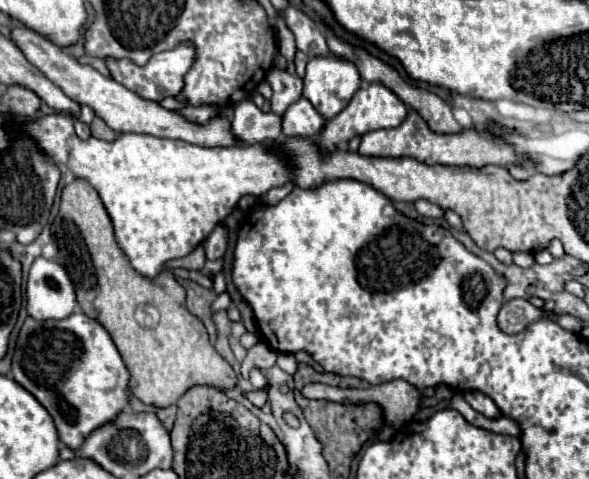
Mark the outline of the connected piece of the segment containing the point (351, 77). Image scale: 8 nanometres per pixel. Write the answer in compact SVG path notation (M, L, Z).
M327 54L327 56L313 56L307 62L307 74L303 78L305 88L303 88L303 96L327 118L335 118L353 98L353 94L359 90L361 86L361 76L357 66L351 60L339 58L335 54Z

